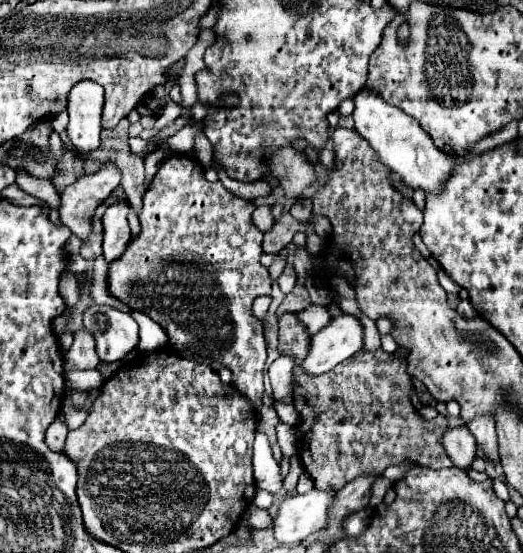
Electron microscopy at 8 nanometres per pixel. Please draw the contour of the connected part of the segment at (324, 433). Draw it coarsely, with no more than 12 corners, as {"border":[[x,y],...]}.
{"border":[[360,350],[322,376],[296,354],[298,454],[316,490],[414,462],[452,468],[406,360]]}

